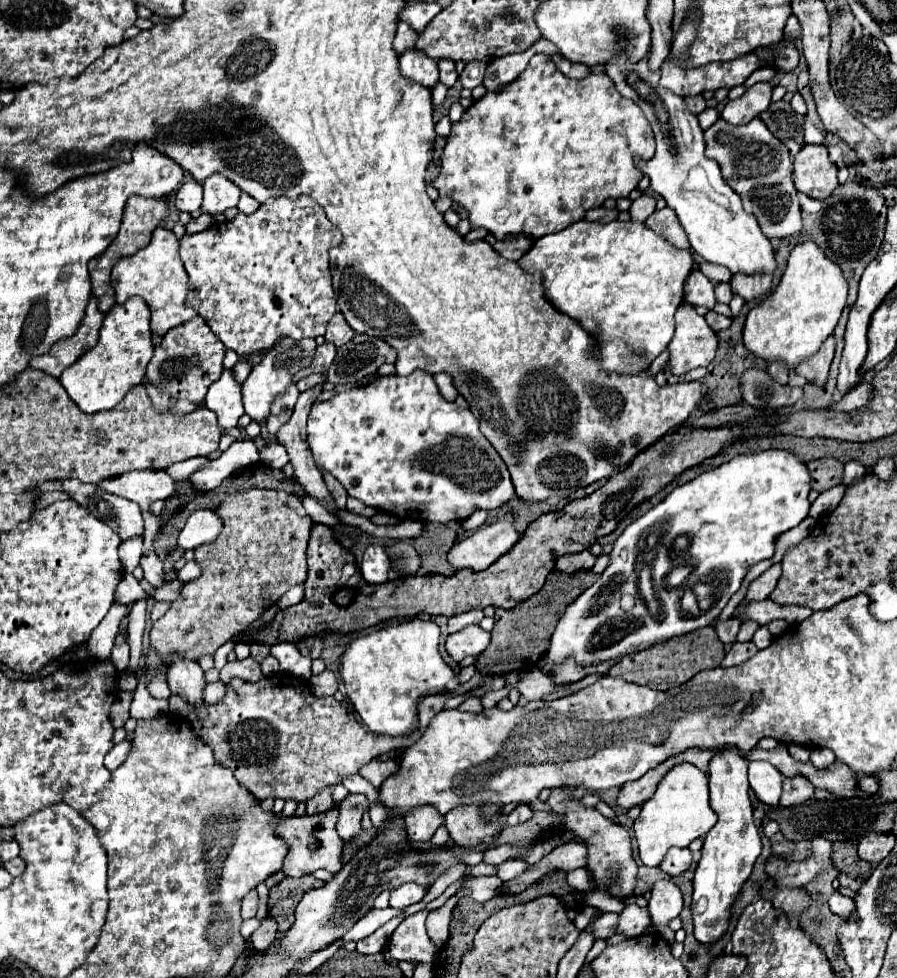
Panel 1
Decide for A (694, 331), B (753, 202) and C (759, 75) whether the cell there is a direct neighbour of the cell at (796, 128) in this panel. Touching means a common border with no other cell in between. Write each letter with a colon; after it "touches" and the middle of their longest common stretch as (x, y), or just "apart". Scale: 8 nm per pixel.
A: apart
B: touches (770, 130)
C: apart

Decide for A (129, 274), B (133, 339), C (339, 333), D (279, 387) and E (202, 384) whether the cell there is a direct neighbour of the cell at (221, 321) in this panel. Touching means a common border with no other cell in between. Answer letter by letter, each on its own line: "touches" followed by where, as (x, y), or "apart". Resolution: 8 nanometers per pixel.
A: touches (187, 281)
B: apart
C: touches (328, 323)
D: touches (292, 339)
E: touches (212, 330)

